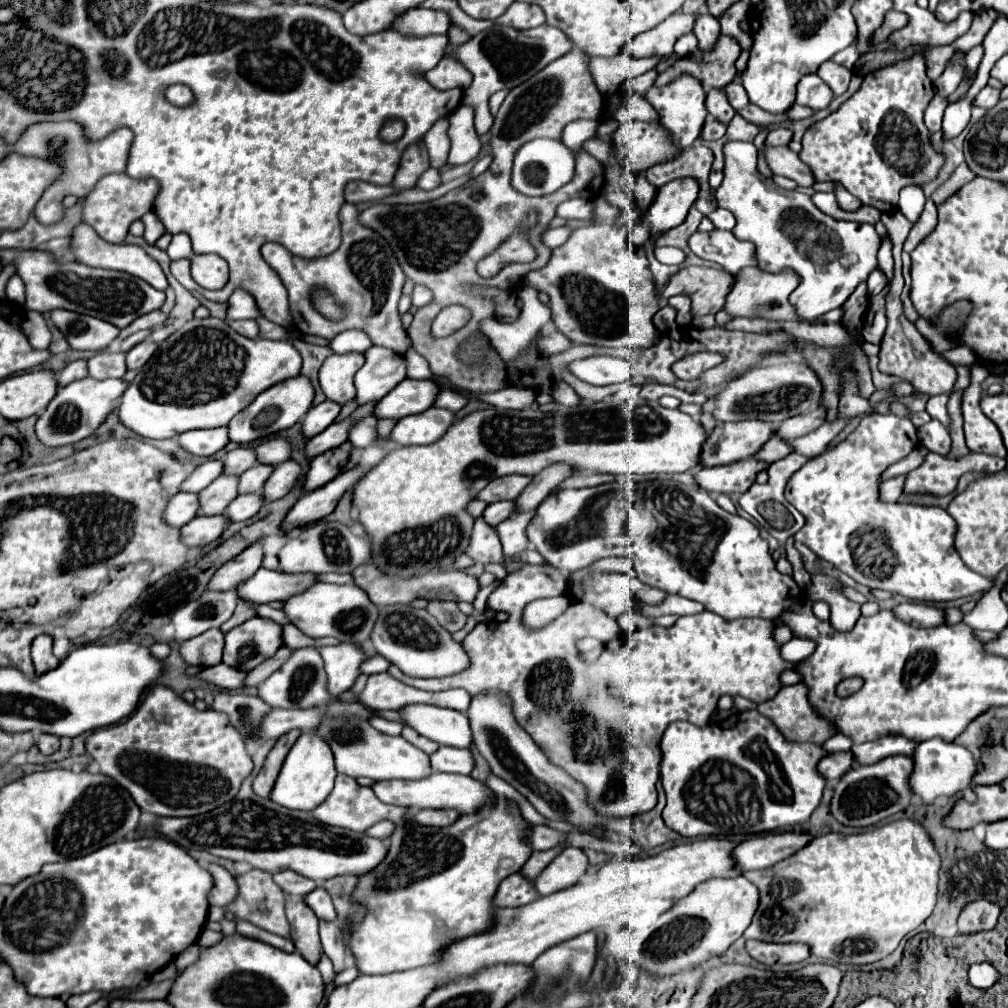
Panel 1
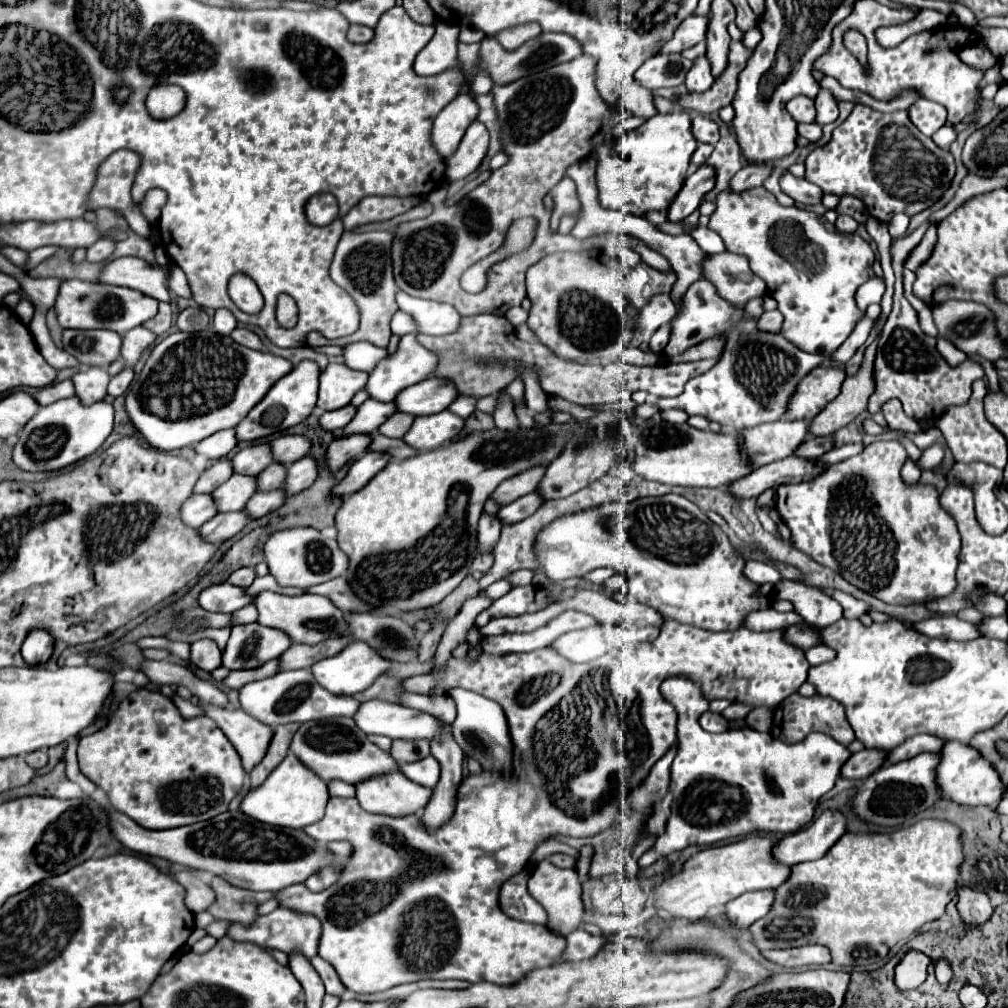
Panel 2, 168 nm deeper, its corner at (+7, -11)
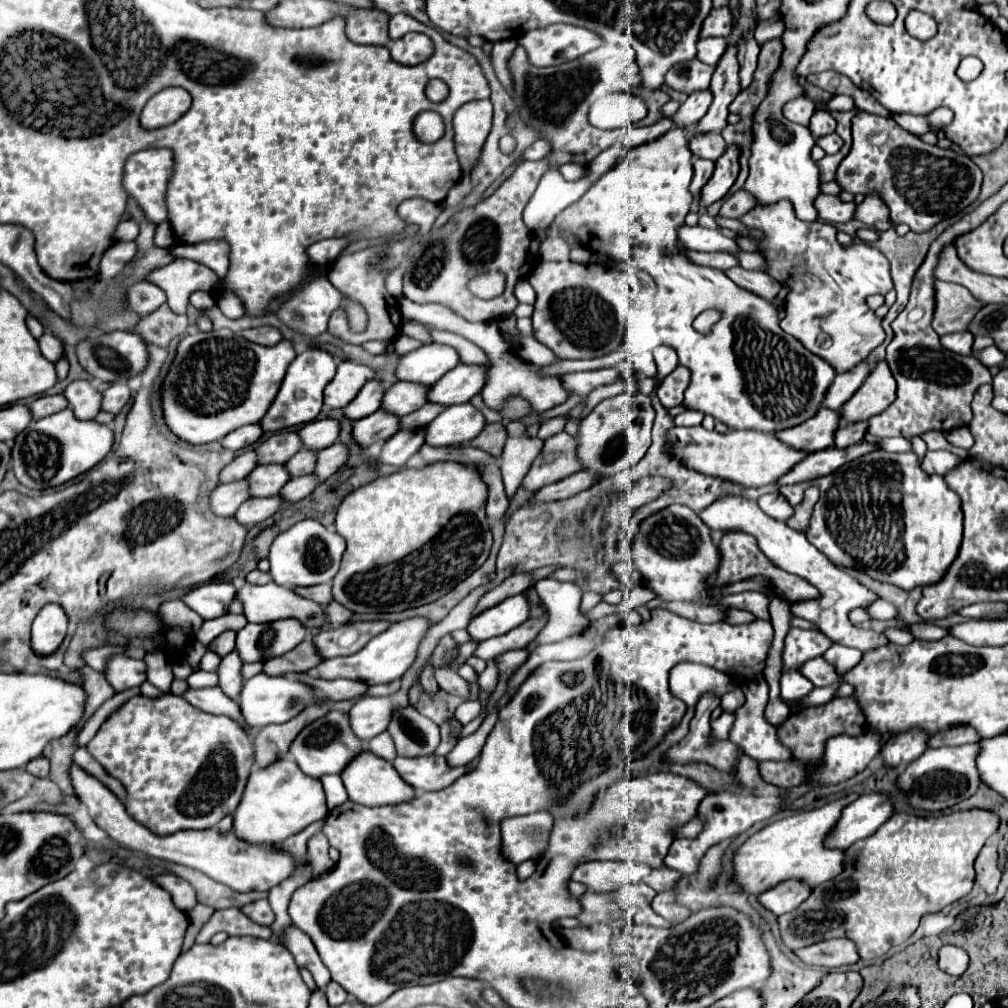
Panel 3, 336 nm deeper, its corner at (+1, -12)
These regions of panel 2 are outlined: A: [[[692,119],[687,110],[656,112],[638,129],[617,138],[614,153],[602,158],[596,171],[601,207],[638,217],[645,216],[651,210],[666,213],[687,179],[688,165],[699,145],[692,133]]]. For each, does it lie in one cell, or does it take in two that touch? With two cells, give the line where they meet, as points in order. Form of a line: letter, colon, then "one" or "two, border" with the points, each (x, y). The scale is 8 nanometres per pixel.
A: one

